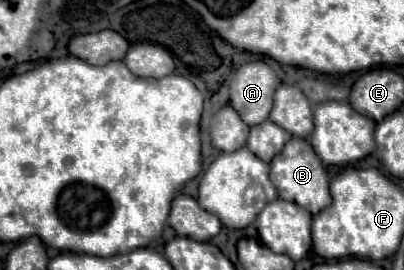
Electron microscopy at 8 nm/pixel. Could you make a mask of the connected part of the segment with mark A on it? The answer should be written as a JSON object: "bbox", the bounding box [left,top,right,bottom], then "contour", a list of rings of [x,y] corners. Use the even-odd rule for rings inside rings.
{"bbox":[229,63,279,125],"contour":[[[245,63],[237,69],[229,87],[231,107],[247,125],[259,125],[269,117],[279,83],[279,77],[267,63]]]}

